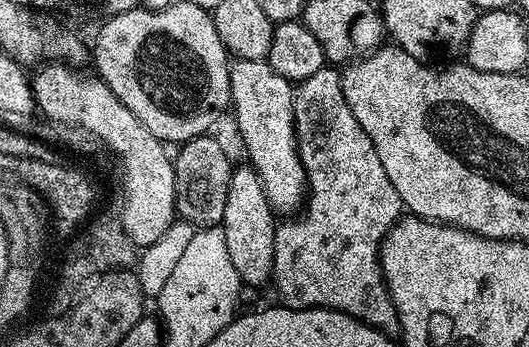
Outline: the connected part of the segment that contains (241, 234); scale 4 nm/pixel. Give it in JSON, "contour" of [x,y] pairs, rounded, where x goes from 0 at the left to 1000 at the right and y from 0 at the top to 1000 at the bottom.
{"contour":[[[469,473],[444,476],[435,496],[431,530],[431,576],[423,588],[423,622],[416,643],[423,669],[423,692],[431,703],[431,738],[439,746],[439,764],[457,801],[467,827],[495,824],[512,810],[518,784],[518,654],[522,620],[516,599],[507,588],[507,565],[488,516],[488,499]]]}

